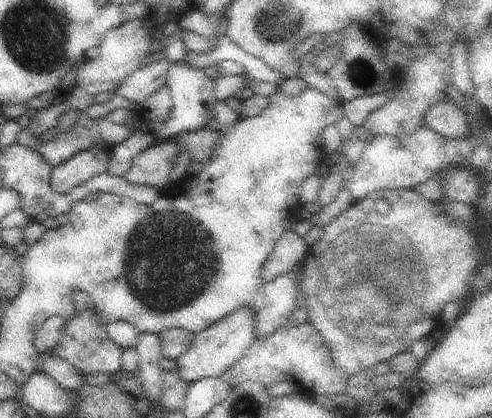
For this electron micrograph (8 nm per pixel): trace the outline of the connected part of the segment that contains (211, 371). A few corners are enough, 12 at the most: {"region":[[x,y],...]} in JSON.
{"region":[[241,307],[195,335],[177,359],[185,385],[229,377],[255,339]]}

